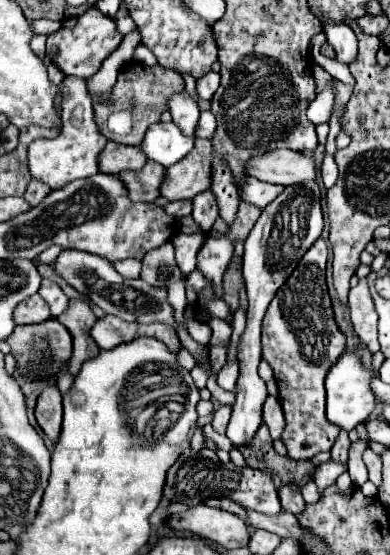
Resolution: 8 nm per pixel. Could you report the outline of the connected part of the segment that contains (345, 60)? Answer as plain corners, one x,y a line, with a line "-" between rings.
324,24
324,34
330,42
330,46
336,50
334,60
342,64
352,64
358,54
358,40
350,26
344,24

